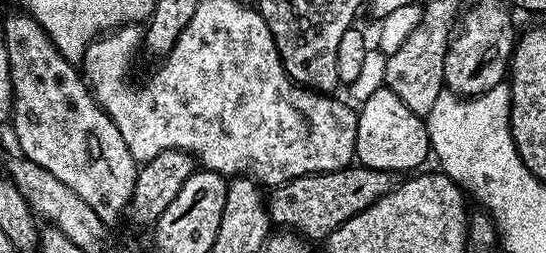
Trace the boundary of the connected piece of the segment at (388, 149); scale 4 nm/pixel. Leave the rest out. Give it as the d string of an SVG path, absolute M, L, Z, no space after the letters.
M379 85L363 101L362 107L357 108L357 112L358 128L354 153L361 166L391 173L414 173L421 168L418 166L426 158L431 158L430 134L426 128L425 118L412 113L412 109L408 109L408 105L404 105L404 101L400 101L400 97L396 97L396 93L392 93L390 87Z

